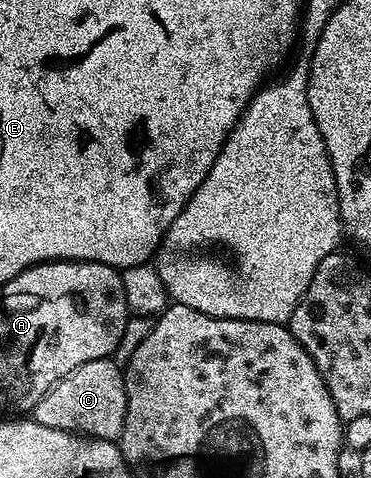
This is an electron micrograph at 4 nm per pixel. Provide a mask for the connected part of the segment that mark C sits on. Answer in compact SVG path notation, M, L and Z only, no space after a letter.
M108 357L95 359L86 368L71 371L71 375L51 387L51 391L47 391L47 395L43 395L31 410L32 420L43 423L43 427L55 427L59 431L112 442L120 438L126 415L125 374L122 366Z

